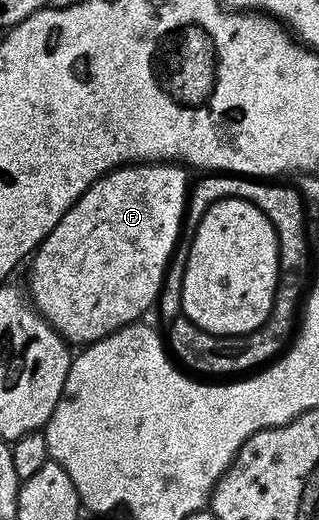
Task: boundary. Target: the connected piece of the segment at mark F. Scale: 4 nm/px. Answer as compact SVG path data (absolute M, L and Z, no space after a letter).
M172 161L117 167L115 171L108 172L94 185L90 185L90 189L86 189L86 193L81 199L67 211L62 217L62 221L58 221L58 225L54 225L52 232L36 248L30 259L32 268L28 271L27 294L30 296L32 306L40 312L40 316L69 344L87 345L96 343L102 337L127 327L129 323L143 320L145 318L144 314L151 307L153 310L154 304L160 297L160 286L164 283L164 273L168 269L168 261L172 258L172 251L176 247L177 239L180 238L180 224L184 221L184 209L190 190L190 178L188 179L187 174L189 175L189 172L183 166Z

